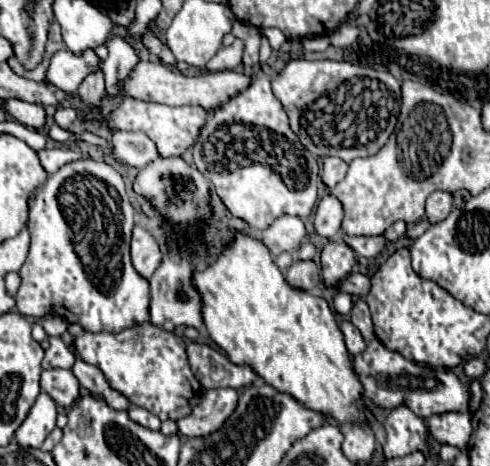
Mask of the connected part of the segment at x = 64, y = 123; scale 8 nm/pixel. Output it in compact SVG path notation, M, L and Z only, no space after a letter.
M57 108L57 112L53 114L55 124L61 126L61 128L69 128L69 124L71 124L75 118L77 118L77 114L75 114L73 108Z

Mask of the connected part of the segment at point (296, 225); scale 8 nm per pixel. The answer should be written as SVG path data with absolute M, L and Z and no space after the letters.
M281 216L261 232L261 242L273 256L281 252L297 252L305 238L305 224L297 216Z

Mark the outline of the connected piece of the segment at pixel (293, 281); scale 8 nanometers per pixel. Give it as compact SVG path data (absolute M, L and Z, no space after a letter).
M295 260L287 270L287 282L301 290L311 290L321 282L319 268L313 260Z

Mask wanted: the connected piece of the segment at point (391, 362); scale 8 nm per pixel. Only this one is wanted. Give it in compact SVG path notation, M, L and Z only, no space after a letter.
M371 340L367 348L351 356L353 370L363 384L361 398L365 404L373 404L379 408L393 410L397 406L407 406L413 414L417 414L423 420L429 420L435 414L443 412L469 412L469 390L467 384L463 384L451 370L435 370L431 366L421 366L411 360L405 360L397 352L387 350L379 340Z

